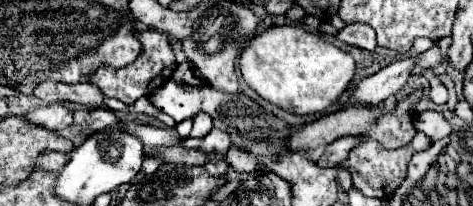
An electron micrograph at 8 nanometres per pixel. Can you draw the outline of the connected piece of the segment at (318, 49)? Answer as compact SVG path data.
M284 24L250 40L250 46L240 54L240 72L244 82L266 102L296 116L308 116L322 114L338 102L356 74L356 64L350 54L302 26Z

